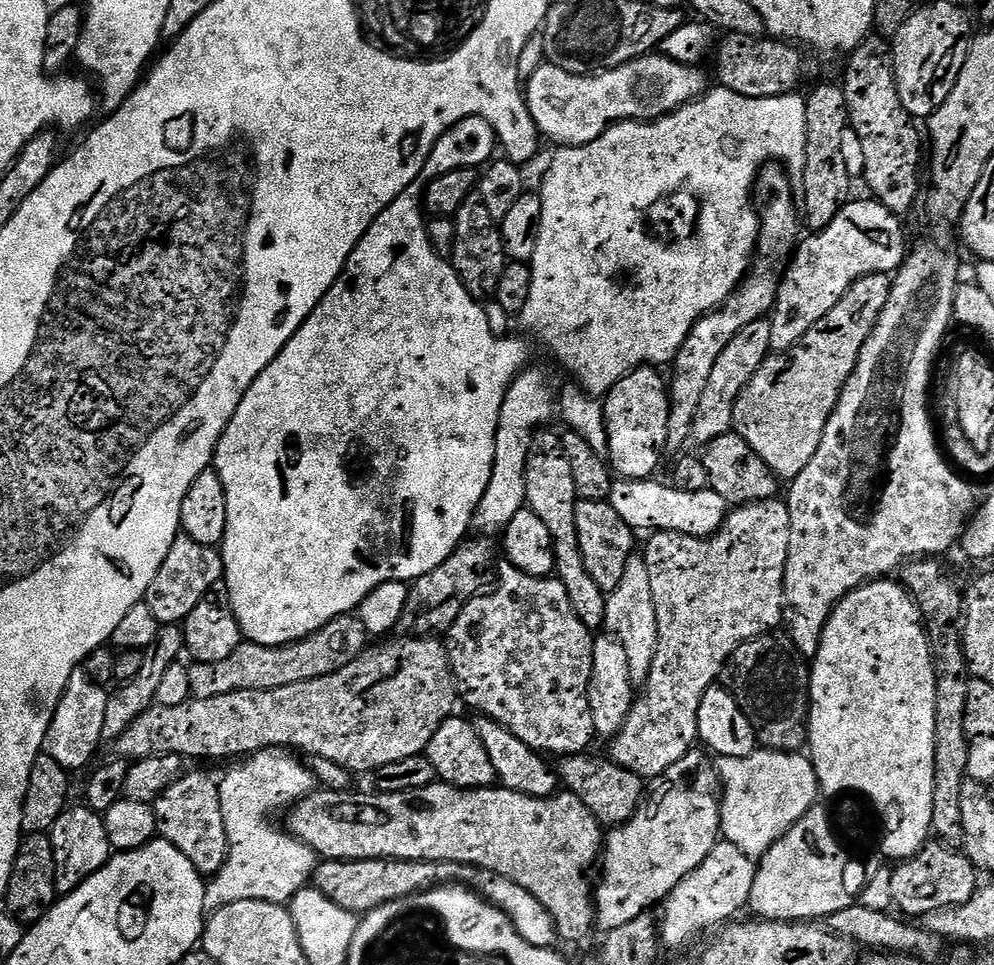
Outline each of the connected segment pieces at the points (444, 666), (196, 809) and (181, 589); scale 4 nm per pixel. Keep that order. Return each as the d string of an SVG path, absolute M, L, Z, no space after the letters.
M400 638L404 640L385 639L375 648L369 647L354 662L350 662L346 666L342 666L342 670L338 670L334 674L326 674L322 678L314 678L313 680L303 680L302 682L294 682L294 686L278 686L274 690L238 690L230 694L222 694L218 698L206 698L205 700L197 700L188 698L185 704L168 704L165 708L161 706L153 706L147 708L142 715L134 721L119 740L115 741L114 748L117 748L124 756L135 757L136 760L145 760L148 756L182 756L191 758L197 756L200 760L220 760L223 756L236 756L232 758L247 758L255 753L265 750L292 750L288 748L297 748L300 752L309 752L312 756L321 756L324 760L329 760L332 764L341 764L344 768L349 768L352 772L365 772L371 774L377 768L386 766L390 762L402 762L402 758L414 758L421 755L427 749L430 738L434 736L438 730L438 726L442 721L447 720L453 715L454 708L448 701L448 696L444 693L444 679L449 679L450 669L448 667L448 653L445 645L440 644L436 638Z
M185 771L161 792L154 801L156 831L168 840L196 867L200 875L208 878L220 871L228 857L226 826L220 806L220 786L204 772Z
M180 534L170 546L158 574L154 574L143 601L148 604L160 626L180 624L199 604L205 603L207 596L204 595L215 584L221 583L223 575L224 559L215 547L199 544L189 536Z

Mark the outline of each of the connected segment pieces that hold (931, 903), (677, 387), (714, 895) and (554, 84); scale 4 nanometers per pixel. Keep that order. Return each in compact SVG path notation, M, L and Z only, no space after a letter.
M929 842L919 854L895 865L892 902L908 918L923 918L943 908L956 908L975 894L978 887L976 876L976 865L963 851L951 852L944 844Z
M776 162L763 165L756 176L755 185L750 193L751 199L754 201L754 212L759 217L758 258L760 254L760 261L757 262L756 260L751 265L750 271L741 281L736 291L733 291L732 295L716 311L707 312L692 327L686 342L682 342L674 361L676 373L673 374L672 380L670 376L670 404L673 409L688 408L688 410L694 410L698 402L702 400L702 390L706 390L706 382L710 382L710 370L714 370L714 362L718 362L718 354L722 354L722 350L732 341L734 334L738 334L738 330L750 326L750 322L765 319L776 307L776 295L780 289L782 279L782 265L793 255L798 244L798 235L796 236L798 204L797 201L796 204L792 201L792 184L788 181L787 174L780 168L783 167Z
M718 842L710 854L706 854L698 870L690 870L678 886L665 898L658 912L658 940L668 948L680 948L687 940L695 938L699 932L712 928L715 924L724 926L740 911L745 911L754 886L754 874L757 861L742 854L738 846L727 842Z
M663 54L639 56L637 60L626 62L617 68L606 68L593 71L586 76L575 76L565 68L553 64L541 63L541 68L532 72L526 88L526 103L528 113L536 124L537 133L541 137L549 136L556 146L571 146L574 144L589 144L594 142L605 130L614 124L623 124L625 120L657 120L678 111L684 104L699 100L709 87L704 77L703 67L690 64L679 64Z

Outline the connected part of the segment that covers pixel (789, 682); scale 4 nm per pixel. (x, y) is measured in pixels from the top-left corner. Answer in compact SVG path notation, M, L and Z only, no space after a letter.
M780 634L757 636L755 640L749 640L734 653L731 663L736 664L736 669L732 672L730 691L740 709L746 714L748 721L752 723L752 729L756 731L759 743L765 749L796 750L806 740L808 705L810 703L808 695L809 677L806 675L805 665L804 668L800 665L799 658L801 659L801 657L791 639L785 638L783 635L781 635L782 637L776 635Z

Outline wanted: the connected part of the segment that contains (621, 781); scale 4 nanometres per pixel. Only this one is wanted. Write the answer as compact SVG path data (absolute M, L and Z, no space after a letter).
M568 754L558 767L558 780L567 791L574 793L604 826L619 826L640 808L645 799L645 781L630 770L604 760L591 760L588 754Z

